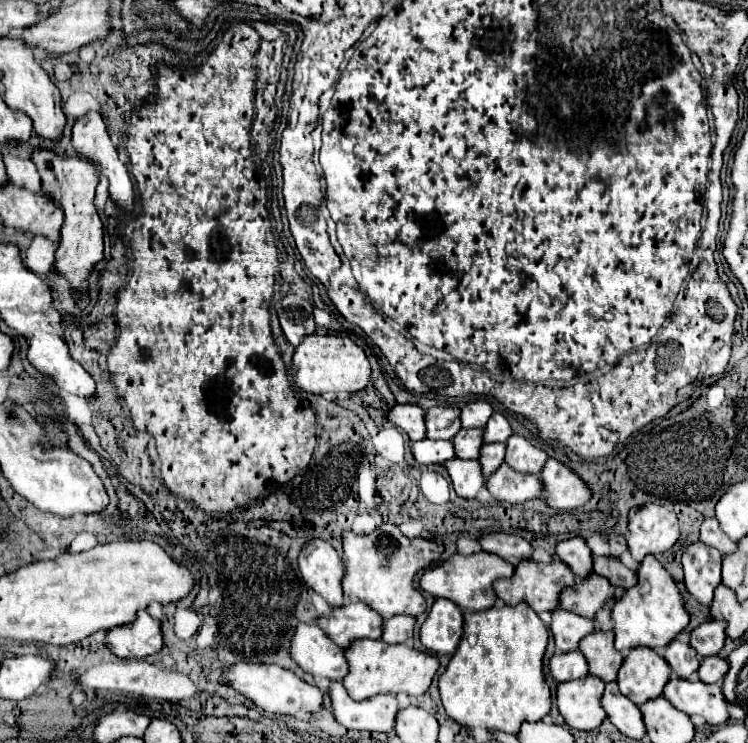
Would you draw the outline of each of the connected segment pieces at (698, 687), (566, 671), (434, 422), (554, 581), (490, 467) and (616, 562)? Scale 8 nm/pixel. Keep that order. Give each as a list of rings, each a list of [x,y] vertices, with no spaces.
[[[672,675],[662,695],[682,713],[702,715],[710,725],[720,725],[728,719],[726,699],[718,683],[706,685],[702,681],[686,681]]]
[[[580,651],[554,653],[550,657],[548,669],[550,669],[550,675],[556,679],[556,683],[576,681],[582,675],[588,675],[588,665],[586,665],[586,659]]]
[[[432,407],[426,411],[426,433],[430,439],[454,439],[462,429],[458,407]]]
[[[558,557],[552,559],[550,563],[542,563],[542,561],[534,561],[534,559],[522,559],[514,567],[514,575],[510,579],[496,579],[494,581],[494,591],[496,591],[496,597],[500,597],[508,605],[516,605],[520,601],[526,601],[536,613],[540,613],[540,611],[556,609],[558,595],[568,585],[574,585],[574,573]]]
[[[488,443],[482,447],[480,453],[480,465],[482,465],[482,473],[484,477],[490,477],[502,463],[506,457],[506,443]]]
[[[592,555],[592,561],[594,561],[594,571],[598,575],[604,575],[612,585],[618,585],[622,589],[628,589],[628,587],[636,585],[636,581],[638,581],[636,571],[628,569],[620,559]]]

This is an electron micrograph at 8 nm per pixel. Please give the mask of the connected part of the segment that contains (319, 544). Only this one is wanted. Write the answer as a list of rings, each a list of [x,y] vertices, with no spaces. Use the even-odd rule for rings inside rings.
[[[312,539],[312,547],[302,547],[298,555],[298,565],[304,583],[320,593],[332,607],[344,603],[342,593],[342,575],[344,565],[338,551],[322,539]]]

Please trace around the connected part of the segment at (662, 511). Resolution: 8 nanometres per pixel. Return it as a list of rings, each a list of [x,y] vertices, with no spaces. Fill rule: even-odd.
[[[658,503],[630,509],[628,529],[628,549],[638,563],[650,553],[658,555],[668,551],[680,537],[676,513]]]

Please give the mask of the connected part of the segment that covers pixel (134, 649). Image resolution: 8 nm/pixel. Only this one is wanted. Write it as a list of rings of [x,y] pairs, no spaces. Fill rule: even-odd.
[[[138,611],[138,619],[134,619],[134,623],[114,627],[106,633],[106,647],[122,659],[154,655],[162,647],[160,621],[150,617],[146,611]]]

